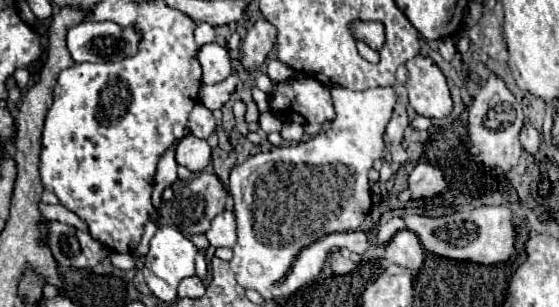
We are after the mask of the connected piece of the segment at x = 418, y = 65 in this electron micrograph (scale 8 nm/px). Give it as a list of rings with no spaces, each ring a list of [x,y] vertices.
[[[417,54],[407,64],[407,82],[411,108],[425,118],[445,118],[453,110],[447,78],[441,68],[429,58]]]

